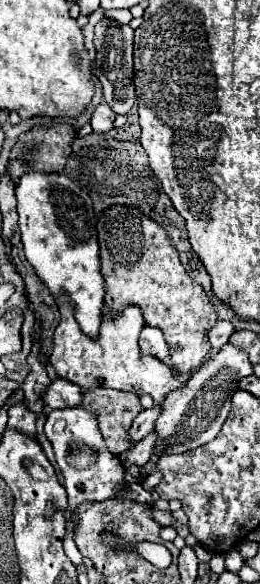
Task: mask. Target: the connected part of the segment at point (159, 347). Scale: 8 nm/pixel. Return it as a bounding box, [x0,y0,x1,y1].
[140,326,172,366]

